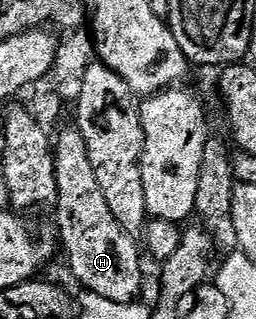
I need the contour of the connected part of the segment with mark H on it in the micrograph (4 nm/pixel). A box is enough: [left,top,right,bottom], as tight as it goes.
[53,127,142,302]

